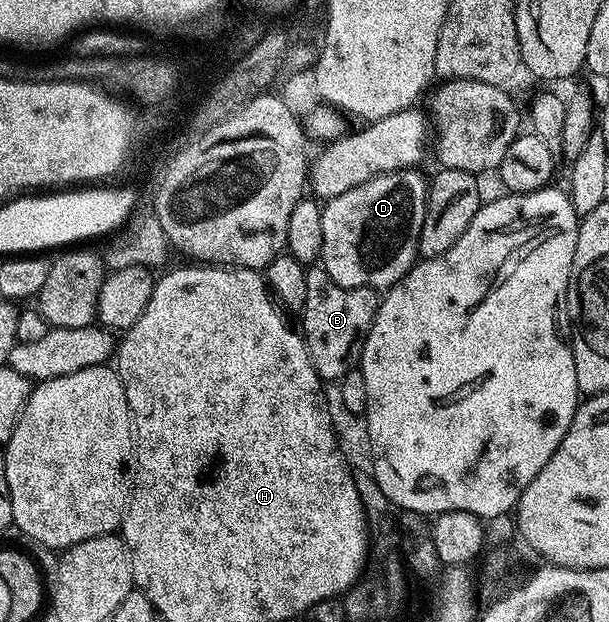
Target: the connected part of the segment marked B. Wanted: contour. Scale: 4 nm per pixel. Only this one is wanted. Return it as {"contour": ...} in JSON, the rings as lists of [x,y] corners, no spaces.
{"contour":[[[313,265],[305,272],[307,277],[307,301],[299,312],[300,334],[305,341],[305,354],[316,366],[323,381],[339,381],[361,362],[367,333],[375,321],[379,295],[372,287],[344,287],[331,277],[325,268]]]}

